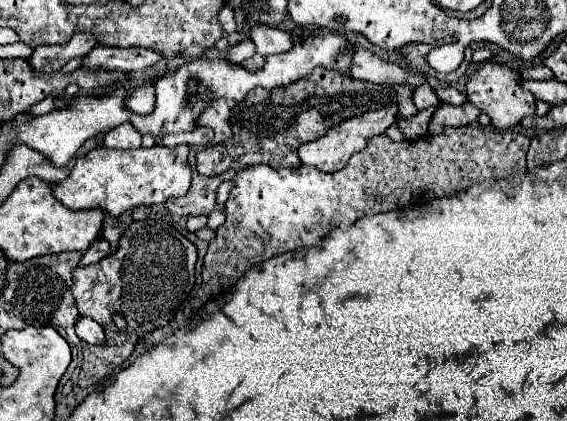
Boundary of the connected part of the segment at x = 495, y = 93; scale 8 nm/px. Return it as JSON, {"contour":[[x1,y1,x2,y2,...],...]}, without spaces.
{"contour":[[485,61,479,65,479,69,469,77,467,85,465,85,465,95,471,103,475,103,483,113,487,113,491,117,491,123,497,129,509,129,515,127,523,117,527,115,535,115,535,97,521,87,521,75,519,71,507,67,507,65,499,65,493,61]]}

